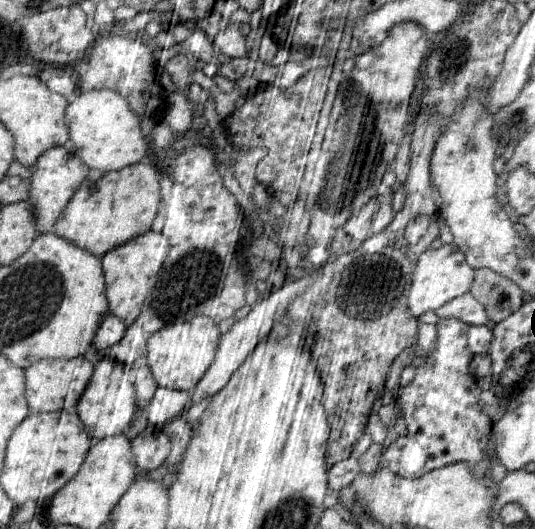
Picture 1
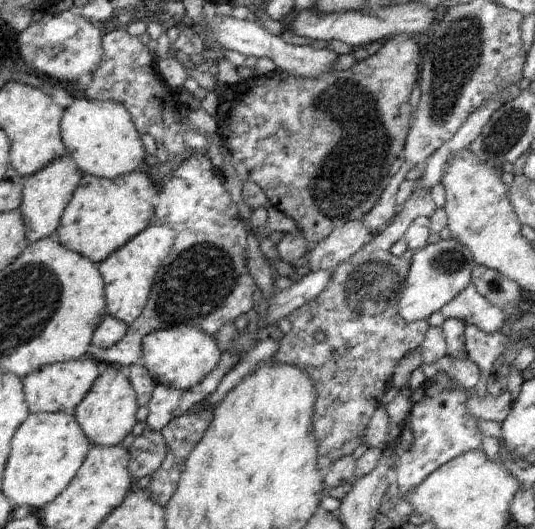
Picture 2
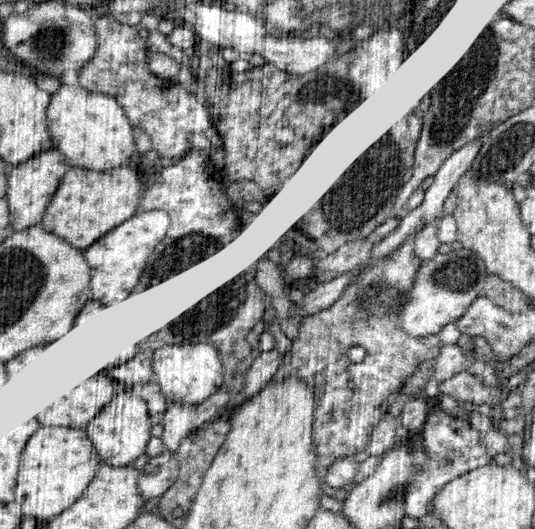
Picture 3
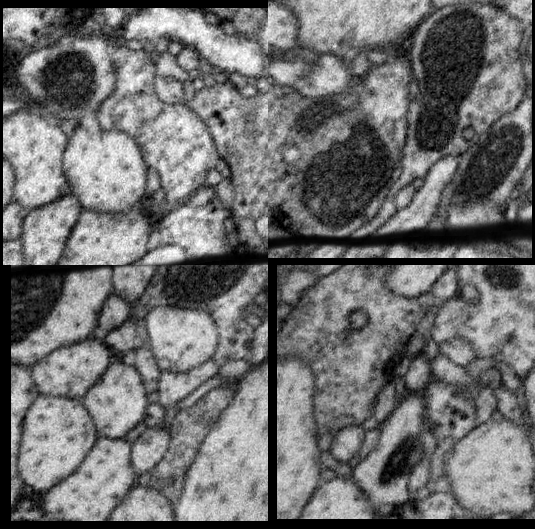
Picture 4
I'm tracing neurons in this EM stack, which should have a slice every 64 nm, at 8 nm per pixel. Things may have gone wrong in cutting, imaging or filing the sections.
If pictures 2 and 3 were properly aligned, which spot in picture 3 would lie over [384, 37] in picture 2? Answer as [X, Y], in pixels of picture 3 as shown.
[373, 24]

